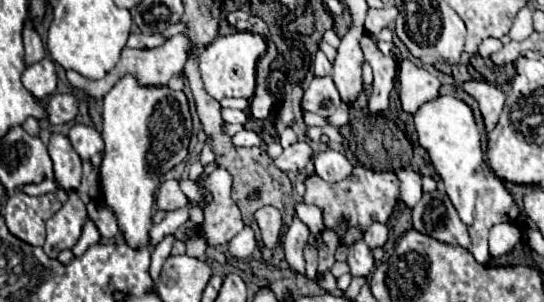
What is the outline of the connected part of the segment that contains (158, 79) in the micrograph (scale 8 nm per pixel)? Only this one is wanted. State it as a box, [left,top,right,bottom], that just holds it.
[67,33,191,99]

